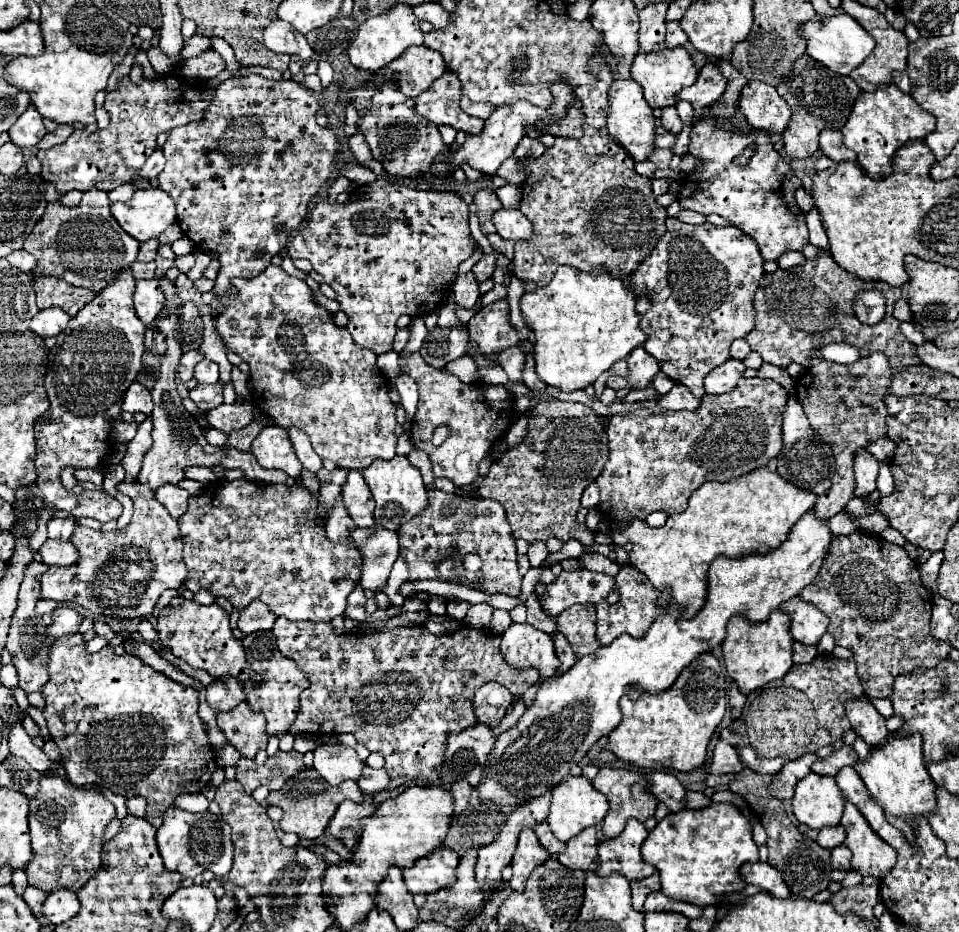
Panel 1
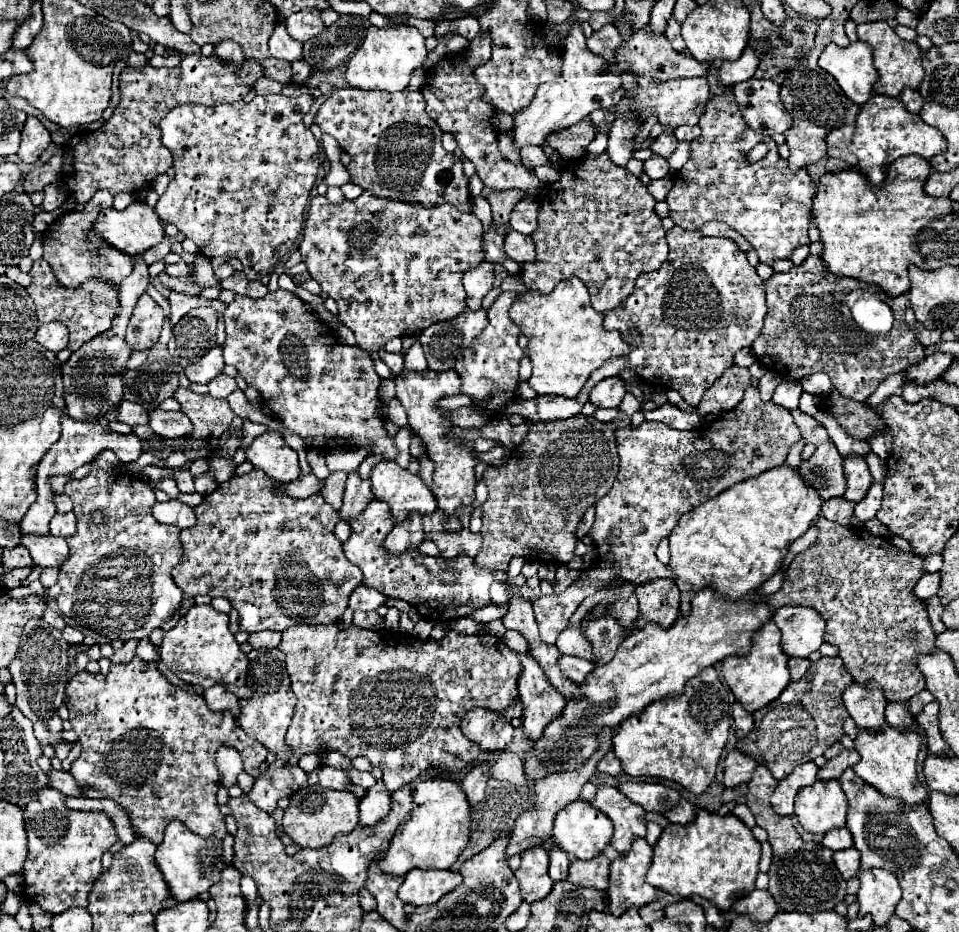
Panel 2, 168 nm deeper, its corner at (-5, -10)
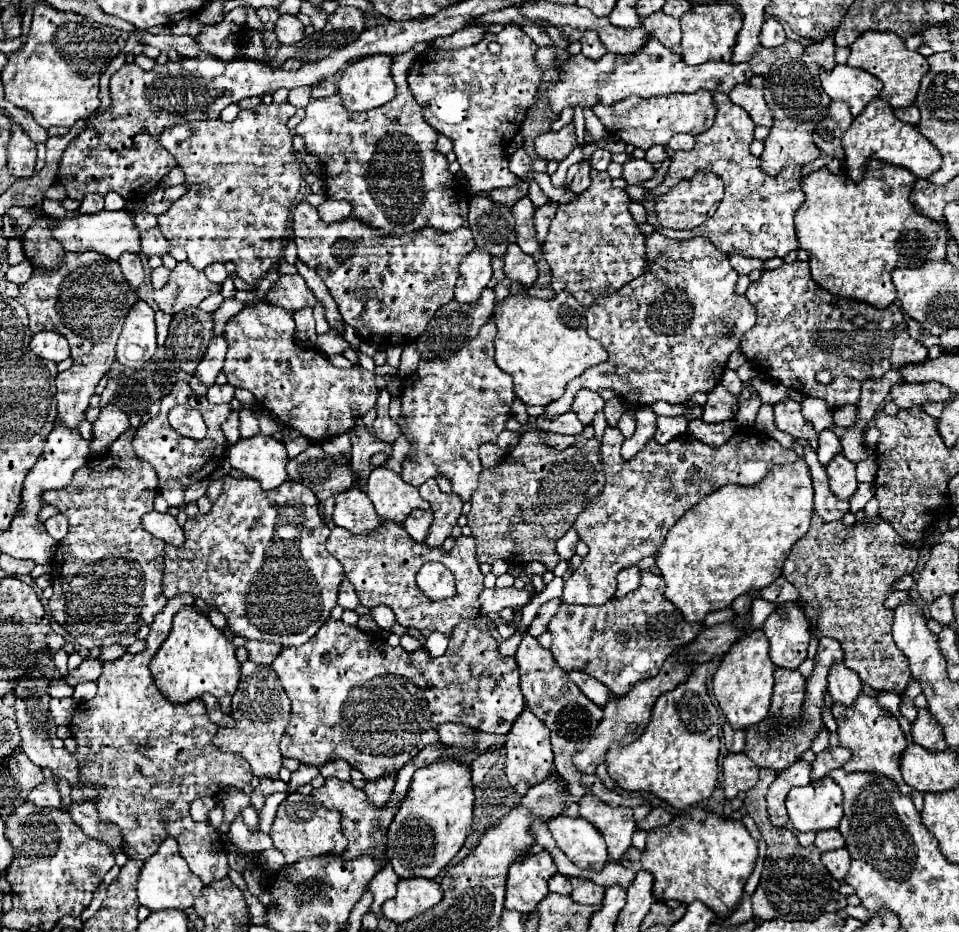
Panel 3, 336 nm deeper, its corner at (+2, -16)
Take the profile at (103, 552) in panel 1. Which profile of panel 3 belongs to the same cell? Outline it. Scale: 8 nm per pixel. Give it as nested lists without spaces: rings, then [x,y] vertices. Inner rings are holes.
[[[136,430],[120,434],[118,440],[100,456],[90,456],[84,468],[76,470],[72,484],[56,490],[44,492],[44,502],[56,506],[70,522],[68,536],[58,542],[56,554],[52,560],[52,588],[54,596],[50,598],[50,614],[54,620],[74,638],[76,644],[84,648],[116,644],[124,636],[134,634],[140,626],[146,626],[154,620],[154,614],[160,612],[166,604],[162,594],[162,568],[164,568],[164,542],[150,536],[140,520],[146,512],[154,508],[158,474],[148,464],[134,456],[132,438]]]

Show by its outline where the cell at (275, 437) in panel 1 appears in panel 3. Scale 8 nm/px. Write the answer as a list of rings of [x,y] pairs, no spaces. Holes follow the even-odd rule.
[[[258,432],[256,436],[240,438],[230,448],[228,448],[230,466],[244,472],[248,478],[258,480],[264,490],[278,488],[280,484],[286,482],[288,478],[286,446],[278,442],[274,436],[264,436]]]

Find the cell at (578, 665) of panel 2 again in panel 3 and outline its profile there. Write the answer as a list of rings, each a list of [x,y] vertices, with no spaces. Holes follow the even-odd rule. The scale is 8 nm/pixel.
[[[568,672],[568,676],[572,678],[572,682],[578,684],[578,688],[580,688],[596,706],[604,708],[604,704],[612,698],[612,692],[610,692],[604,684],[596,682],[592,676],[588,676],[586,672]]]

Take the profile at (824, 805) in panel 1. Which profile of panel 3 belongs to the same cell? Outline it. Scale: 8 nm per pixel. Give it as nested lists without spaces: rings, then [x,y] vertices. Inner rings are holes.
[[[826,776],[804,788],[792,788],[786,798],[786,808],[798,832],[838,828],[842,820],[842,790]]]

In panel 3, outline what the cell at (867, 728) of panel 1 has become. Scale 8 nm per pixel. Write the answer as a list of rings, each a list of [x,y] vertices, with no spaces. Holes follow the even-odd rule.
[[[844,662],[832,664],[828,672],[828,692],[832,694],[834,702],[850,706],[862,690],[862,680],[858,674],[844,666]]]

